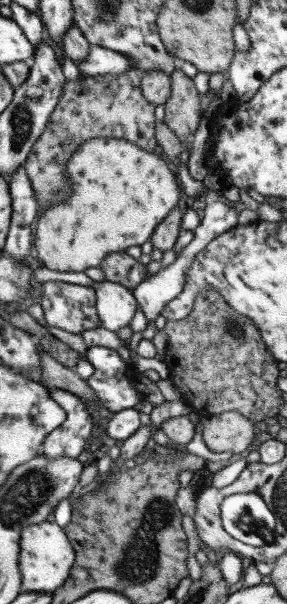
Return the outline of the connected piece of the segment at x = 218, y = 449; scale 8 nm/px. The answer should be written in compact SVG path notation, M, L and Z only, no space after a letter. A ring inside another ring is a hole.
M237 411L203 417L200 423L204 446L214 453L230 452L234 458L246 453L246 448L253 443L259 428Z

